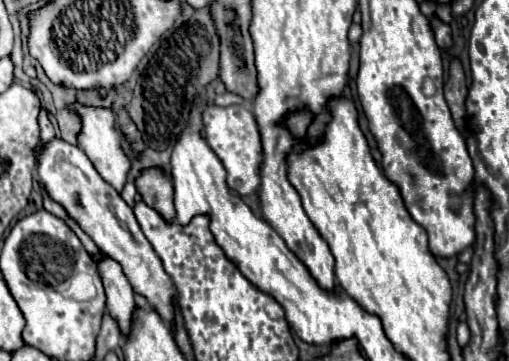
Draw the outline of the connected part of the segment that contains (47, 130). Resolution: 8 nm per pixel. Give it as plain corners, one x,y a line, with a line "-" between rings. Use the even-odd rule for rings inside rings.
40,109
40,115
38,115
38,125
40,125
40,133
42,133
42,141
50,141
56,133
54,133
54,127
48,119
48,111
46,109

